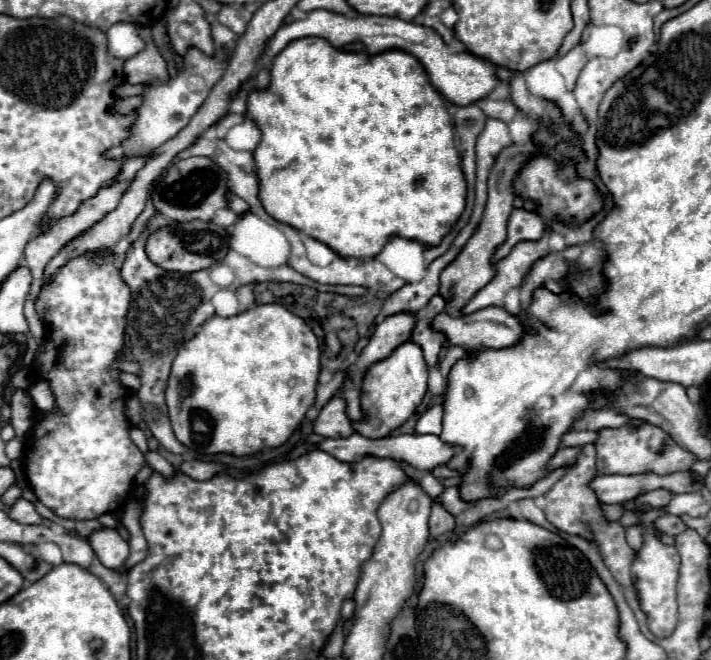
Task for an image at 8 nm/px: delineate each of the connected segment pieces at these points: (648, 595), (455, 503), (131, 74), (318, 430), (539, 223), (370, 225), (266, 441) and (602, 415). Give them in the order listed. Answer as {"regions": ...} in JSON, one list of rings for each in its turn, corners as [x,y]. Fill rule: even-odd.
{"regions":[[[[649,492],[649,496],[639,496],[637,502],[645,502],[651,506],[649,512],[639,512],[639,518],[641,518],[641,526],[647,530],[645,534],[645,544],[643,548],[637,552],[635,556],[635,562],[631,566],[631,576],[633,576],[633,582],[635,582],[635,588],[637,588],[637,594],[639,594],[639,604],[641,604],[641,610],[647,614],[647,626],[649,630],[657,636],[657,638],[665,638],[669,636],[675,626],[677,626],[677,576],[679,576],[679,554],[675,550],[675,546],[665,546],[663,542],[659,542],[659,538],[655,536],[655,526],[653,526],[653,520],[663,512],[663,506],[673,498],[671,492]]],[[[455,486],[445,488],[437,498],[433,498],[433,502],[435,502],[435,504],[441,504],[441,506],[443,506],[447,512],[451,512],[451,514],[461,514],[463,510],[467,510],[467,508],[473,506],[473,504],[463,502],[463,500],[459,498],[459,492],[457,492]]],[[[141,28],[139,30],[143,40],[147,42],[147,48],[135,56],[131,56],[125,64],[123,64],[123,72],[127,76],[129,84],[137,84],[137,80],[149,80],[149,78],[159,78],[159,80],[167,80],[167,64],[161,56],[161,52],[155,48],[153,40],[151,40],[151,30],[149,28]]],[[[333,396],[313,422],[313,432],[323,438],[347,438],[353,434],[351,420],[345,416],[345,400]]],[[[517,208],[507,224],[507,238],[503,244],[495,248],[493,262],[505,258],[509,254],[509,248],[517,244],[517,240],[539,240],[545,232],[545,222],[537,212],[529,212],[523,208]]],[[[321,38],[293,40],[287,48],[283,48],[275,56],[271,64],[271,86],[263,92],[255,90],[247,96],[247,116],[259,126],[263,134],[259,142],[259,152],[255,150],[253,154],[255,154],[257,176],[261,184],[261,202],[265,204],[265,210],[275,220],[289,224],[297,228],[299,232],[327,244],[331,250],[335,250],[343,258],[357,258],[357,260],[375,258],[391,238],[415,240],[427,248],[437,246],[443,240],[443,236],[455,226],[455,222],[465,210],[467,186],[465,186],[465,176],[461,170],[461,156],[455,144],[453,120],[449,124],[449,112],[447,112],[445,100],[429,84],[425,68],[419,64],[415,56],[409,56],[407,52],[389,50],[377,56],[367,56],[365,52],[357,54],[357,52],[335,50],[327,40],[321,40]]],[[[259,304],[259,306],[253,306],[245,312],[241,312],[237,316],[229,316],[229,318],[213,316],[201,326],[201,330],[197,332],[197,336],[193,336],[193,340],[185,342],[179,348],[179,352],[173,360],[173,368],[171,368],[171,376],[169,376],[169,384],[167,384],[167,406],[169,406],[169,418],[171,418],[173,432],[175,432],[177,440],[181,440],[189,450],[199,452],[199,454],[225,452],[225,454],[233,454],[233,456],[249,456],[249,454],[263,450],[265,446],[267,448],[281,446],[283,442],[287,442],[287,438],[293,434],[293,430],[301,424],[301,420],[305,418],[305,412],[315,402],[319,366],[321,366],[319,364],[319,342],[317,342],[315,334],[299,316],[295,316],[281,304]]],[[[591,410],[585,412],[585,416],[581,416],[575,422],[575,430],[603,430],[603,428],[621,428],[625,422],[629,420],[627,414],[619,412],[619,410]]]]}

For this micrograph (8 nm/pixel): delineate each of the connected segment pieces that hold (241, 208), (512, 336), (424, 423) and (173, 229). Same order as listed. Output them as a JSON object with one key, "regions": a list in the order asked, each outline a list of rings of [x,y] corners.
{"regions":[[[[227,194],[227,206],[235,212],[235,214],[241,214],[241,212],[247,212],[249,210],[249,206],[245,204],[245,200],[241,200],[239,196],[235,196],[235,194]]],[[[483,308],[475,314],[469,316],[451,316],[451,314],[437,314],[431,320],[431,330],[433,332],[441,332],[445,334],[445,342],[453,344],[453,346],[465,346],[467,350],[477,350],[477,348],[507,348],[517,344],[517,340],[521,340],[525,328],[523,328],[523,320],[517,314],[507,312],[505,308]]],[[[441,402],[429,408],[415,424],[415,434],[441,434]]],[[[201,220],[177,222],[173,226],[163,226],[157,232],[149,234],[149,238],[145,242],[145,252],[153,264],[157,264],[163,270],[183,272],[183,274],[209,268],[211,264],[223,260],[227,250],[229,250],[227,230],[213,222],[201,222]]]]}

